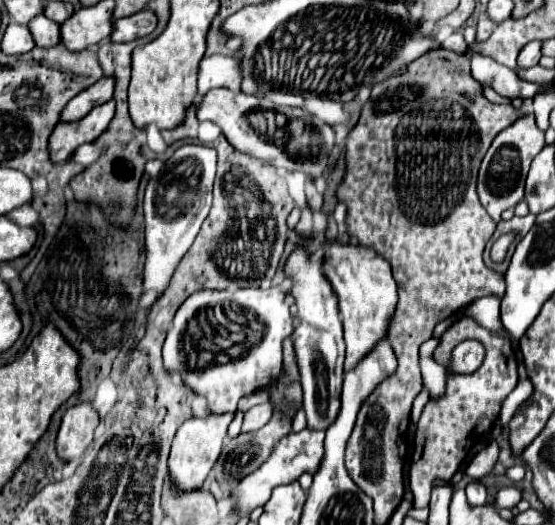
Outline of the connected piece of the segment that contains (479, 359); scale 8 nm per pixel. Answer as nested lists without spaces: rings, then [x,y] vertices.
[[[463,341],[461,345],[457,345],[451,353],[451,361],[449,361],[449,373],[473,373],[481,367],[485,359],[485,347],[479,341]]]

